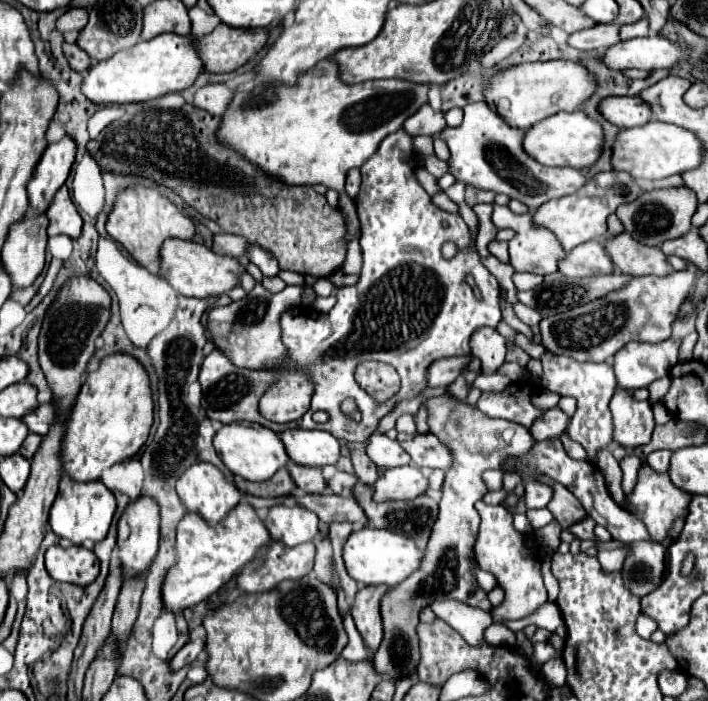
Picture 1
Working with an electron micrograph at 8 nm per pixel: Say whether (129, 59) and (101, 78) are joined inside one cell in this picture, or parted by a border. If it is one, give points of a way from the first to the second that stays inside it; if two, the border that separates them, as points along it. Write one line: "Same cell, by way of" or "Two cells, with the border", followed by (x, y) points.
Same cell, by way of (119, 70)

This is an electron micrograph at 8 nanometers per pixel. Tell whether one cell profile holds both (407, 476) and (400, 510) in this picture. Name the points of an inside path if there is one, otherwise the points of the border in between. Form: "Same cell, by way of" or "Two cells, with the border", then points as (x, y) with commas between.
Two cells, with the border (372, 486), (372, 498), (377, 503), (392, 500), (411, 500), (425, 494)

